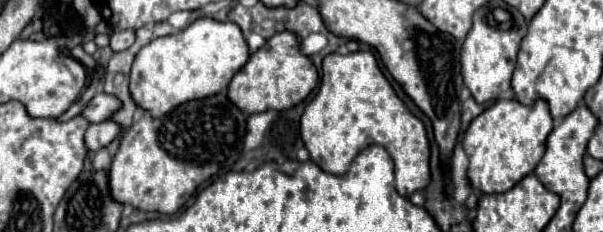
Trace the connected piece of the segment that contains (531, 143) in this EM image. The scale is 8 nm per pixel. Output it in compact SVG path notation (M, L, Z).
M515 99L495 101L487 107L471 121L461 143L469 157L467 177L473 189L481 193L505 193L525 175L531 175L545 153L551 129L553 117L545 99L537 99L533 105L521 105Z

